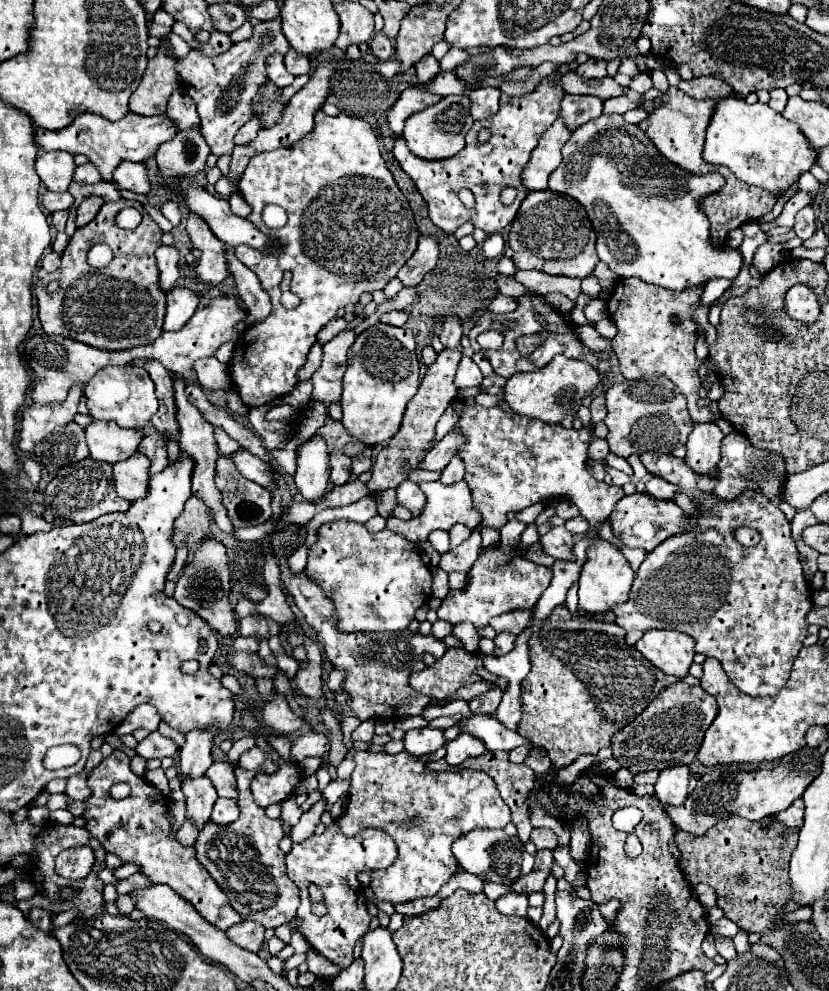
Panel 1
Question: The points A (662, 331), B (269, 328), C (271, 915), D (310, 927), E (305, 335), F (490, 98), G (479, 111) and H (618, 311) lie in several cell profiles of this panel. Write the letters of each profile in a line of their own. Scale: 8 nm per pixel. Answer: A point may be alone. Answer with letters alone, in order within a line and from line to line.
A H
B E
C
D
F G

